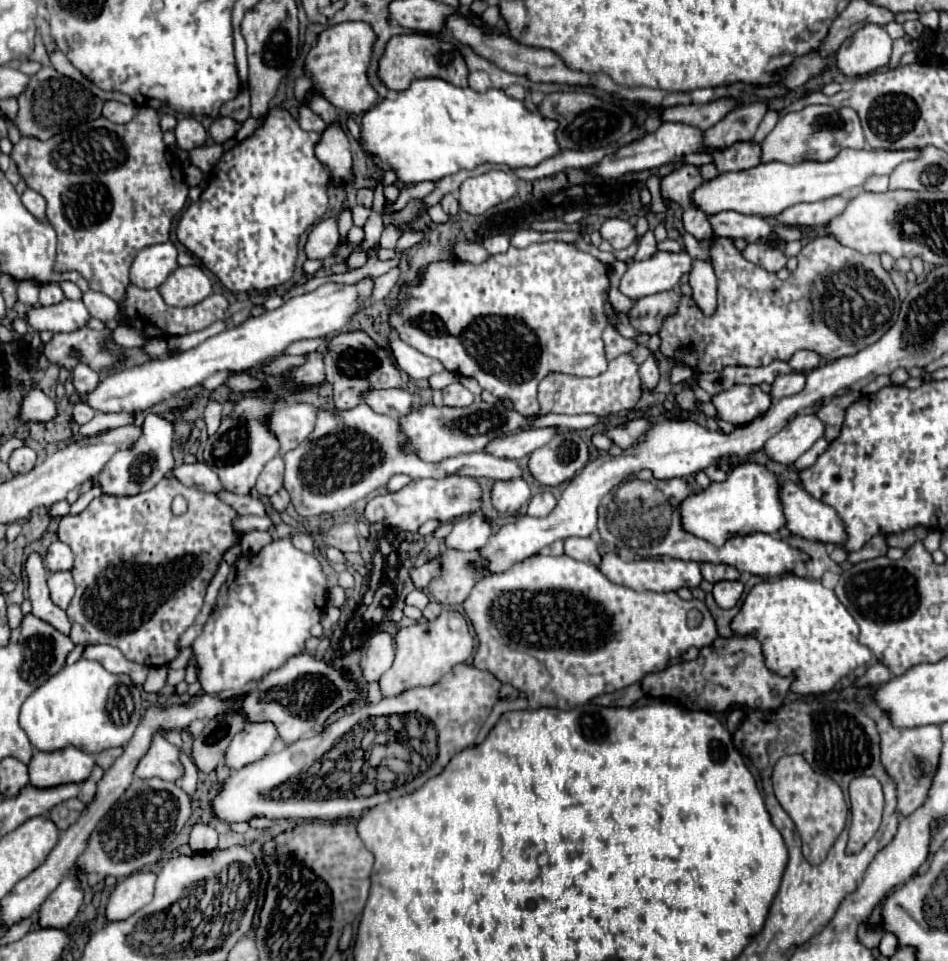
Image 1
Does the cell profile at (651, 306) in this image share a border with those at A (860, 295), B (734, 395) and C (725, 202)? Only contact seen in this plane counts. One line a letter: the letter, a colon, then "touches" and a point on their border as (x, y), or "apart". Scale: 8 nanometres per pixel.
A: touches (672, 315)
B: apart
C: apart

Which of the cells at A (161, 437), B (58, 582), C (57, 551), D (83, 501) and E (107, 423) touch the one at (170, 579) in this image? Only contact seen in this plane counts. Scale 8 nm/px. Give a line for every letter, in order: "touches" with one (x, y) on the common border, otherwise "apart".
A: touches (137, 493)
B: touches (75, 589)
C: touches (71, 551)
D: touches (87, 506)
E: apart

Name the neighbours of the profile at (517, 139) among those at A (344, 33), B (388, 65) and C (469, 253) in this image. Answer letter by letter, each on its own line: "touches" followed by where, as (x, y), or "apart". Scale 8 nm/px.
A: touches (369, 109)
B: touches (445, 81)
C: apart

